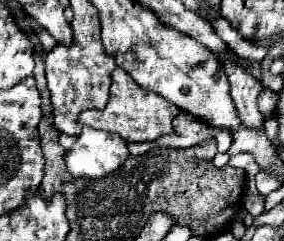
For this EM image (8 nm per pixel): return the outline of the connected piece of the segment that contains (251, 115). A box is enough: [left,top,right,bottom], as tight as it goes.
[220,61,264,127]

